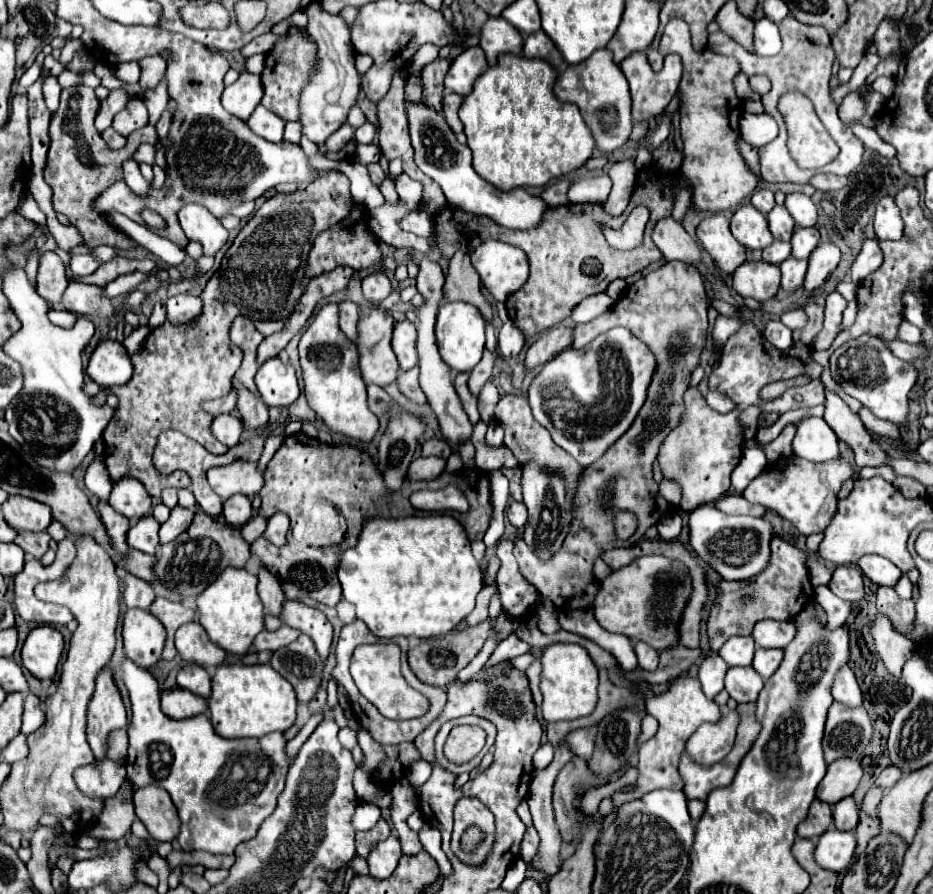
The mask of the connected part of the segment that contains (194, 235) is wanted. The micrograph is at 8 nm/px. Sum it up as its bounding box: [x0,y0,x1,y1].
[178,203,228,255]

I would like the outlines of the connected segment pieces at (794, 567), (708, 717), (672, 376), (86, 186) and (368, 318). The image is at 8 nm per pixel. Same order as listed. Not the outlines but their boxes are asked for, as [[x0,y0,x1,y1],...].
[[706,537,814,653],[614,677,720,809],[514,261,708,611],[44,85,156,249],[356,307,398,387]]

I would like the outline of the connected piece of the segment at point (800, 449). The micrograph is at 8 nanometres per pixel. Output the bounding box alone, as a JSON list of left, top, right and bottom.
[792,417,840,463]

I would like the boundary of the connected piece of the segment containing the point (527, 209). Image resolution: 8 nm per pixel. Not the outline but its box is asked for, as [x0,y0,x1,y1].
[408,103,548,229]

